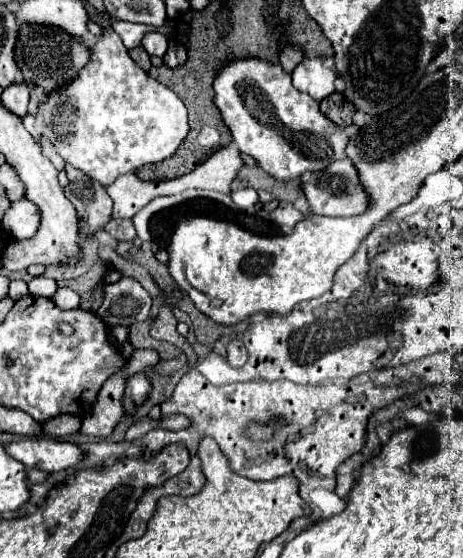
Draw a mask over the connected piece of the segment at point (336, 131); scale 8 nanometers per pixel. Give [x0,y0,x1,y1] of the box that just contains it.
[213,57,349,181]

